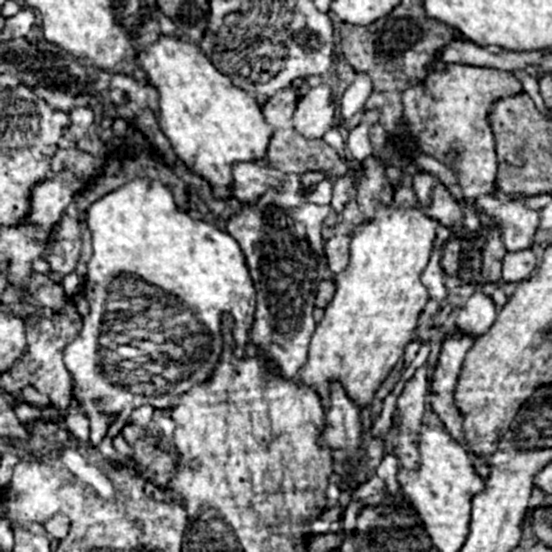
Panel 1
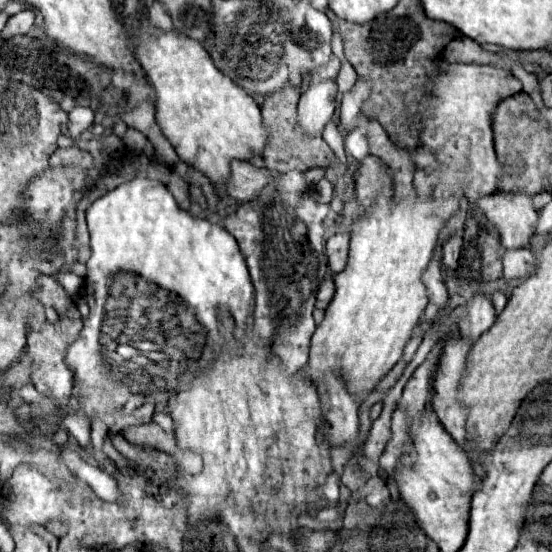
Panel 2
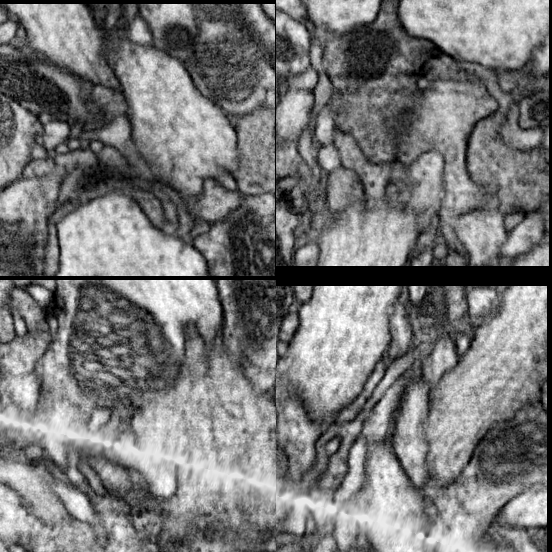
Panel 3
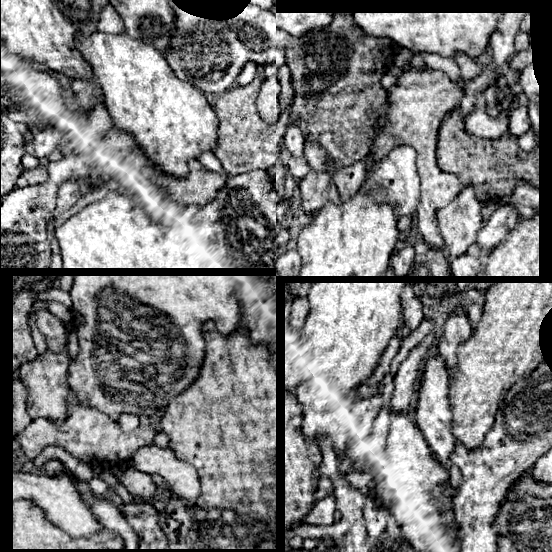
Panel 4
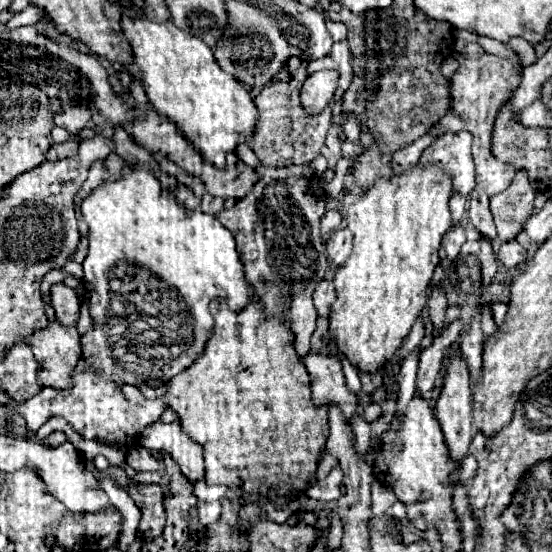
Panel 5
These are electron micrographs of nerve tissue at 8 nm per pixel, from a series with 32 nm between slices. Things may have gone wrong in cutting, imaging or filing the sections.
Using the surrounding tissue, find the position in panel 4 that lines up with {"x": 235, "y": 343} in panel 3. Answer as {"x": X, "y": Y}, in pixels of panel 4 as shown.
{"x": 257, "y": 338}

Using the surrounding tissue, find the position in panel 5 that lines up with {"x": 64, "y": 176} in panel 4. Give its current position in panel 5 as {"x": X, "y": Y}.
{"x": 94, "y": 153}

